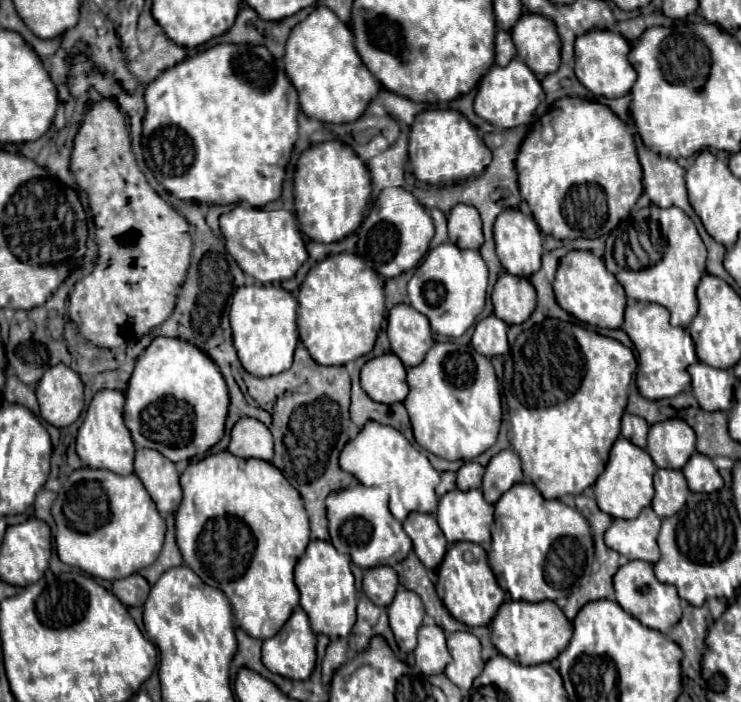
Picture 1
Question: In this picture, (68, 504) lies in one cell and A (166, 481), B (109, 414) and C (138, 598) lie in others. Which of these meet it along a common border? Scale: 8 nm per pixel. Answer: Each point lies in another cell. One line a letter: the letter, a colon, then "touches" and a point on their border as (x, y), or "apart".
A: touches (148, 494)
B: touches (108, 470)
C: touches (125, 576)

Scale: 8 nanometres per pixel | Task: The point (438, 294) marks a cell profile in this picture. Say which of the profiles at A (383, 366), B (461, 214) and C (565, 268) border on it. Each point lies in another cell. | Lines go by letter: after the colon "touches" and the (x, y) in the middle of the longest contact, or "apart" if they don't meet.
A: apart
B: touches (460, 247)
C: apart

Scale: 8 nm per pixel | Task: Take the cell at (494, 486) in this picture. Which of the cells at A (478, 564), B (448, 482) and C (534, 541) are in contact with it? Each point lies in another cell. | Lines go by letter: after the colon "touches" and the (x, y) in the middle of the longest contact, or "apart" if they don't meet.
A: apart
B: apart
C: touches (508, 490)

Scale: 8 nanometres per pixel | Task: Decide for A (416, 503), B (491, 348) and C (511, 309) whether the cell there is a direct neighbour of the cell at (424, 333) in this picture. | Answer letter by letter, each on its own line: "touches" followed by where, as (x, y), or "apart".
A: apart
B: apart
C: apart

